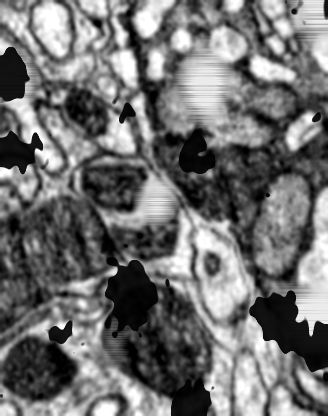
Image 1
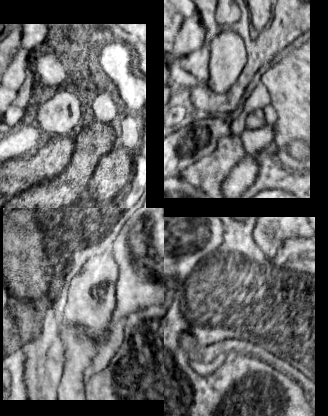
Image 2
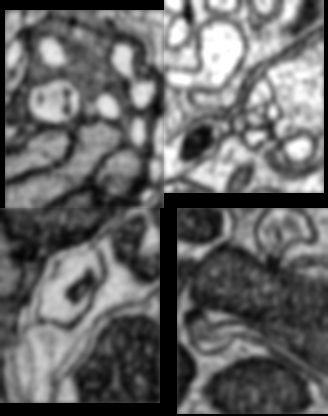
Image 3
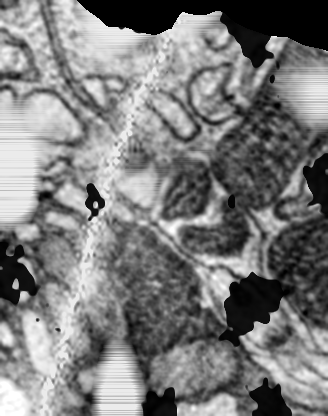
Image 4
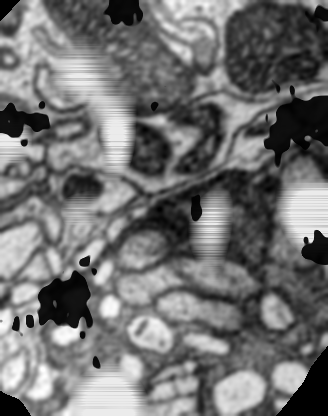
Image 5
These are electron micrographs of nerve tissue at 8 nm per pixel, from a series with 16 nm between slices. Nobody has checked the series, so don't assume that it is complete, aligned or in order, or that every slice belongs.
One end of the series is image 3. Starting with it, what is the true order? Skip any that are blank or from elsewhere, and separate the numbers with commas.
3, 5, 2, 4, 1

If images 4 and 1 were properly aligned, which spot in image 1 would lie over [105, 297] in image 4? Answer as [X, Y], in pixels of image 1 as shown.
[231, 130]

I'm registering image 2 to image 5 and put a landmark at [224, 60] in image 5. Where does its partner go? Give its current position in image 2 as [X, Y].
[175, 356]

